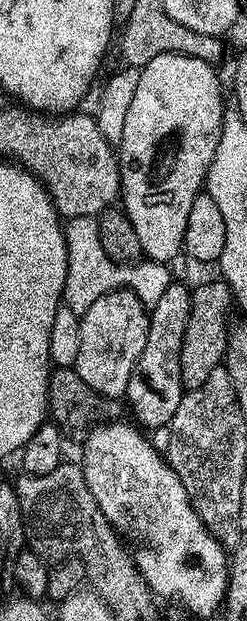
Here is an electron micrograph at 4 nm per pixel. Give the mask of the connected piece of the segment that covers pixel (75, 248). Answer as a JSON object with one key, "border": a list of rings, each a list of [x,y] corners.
{"border":[[[69,217],[64,229],[68,248],[68,270],[64,284],[63,304],[79,315],[88,310],[90,303],[105,297],[111,289],[135,286],[136,273],[131,264],[117,263],[106,255],[100,242],[100,222],[96,217]]]}

